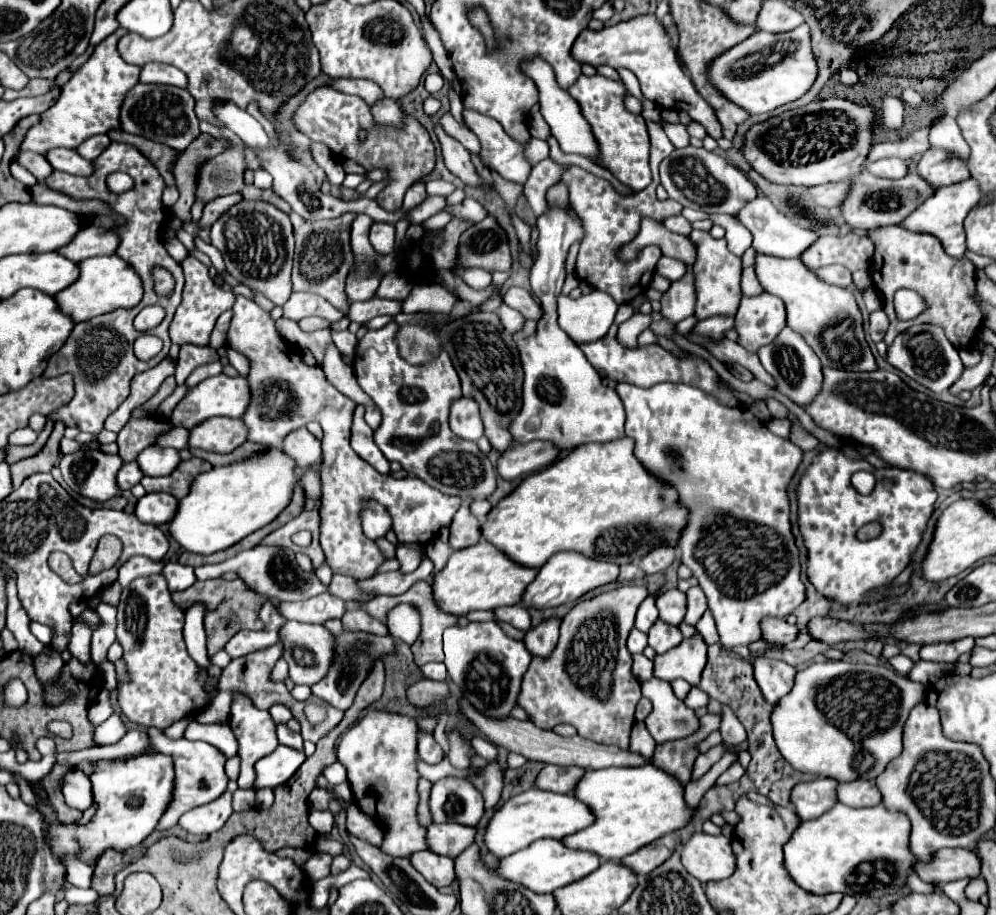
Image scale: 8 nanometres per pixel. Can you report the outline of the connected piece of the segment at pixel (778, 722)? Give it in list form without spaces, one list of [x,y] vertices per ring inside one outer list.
[[[822,661],[796,675],[794,689],[778,701],[772,711],[774,739],[784,759],[802,773],[848,783],[856,779],[876,781],[876,777],[902,753],[902,729],[914,705],[924,701],[924,685],[898,675],[886,665],[866,665],[848,661]]]

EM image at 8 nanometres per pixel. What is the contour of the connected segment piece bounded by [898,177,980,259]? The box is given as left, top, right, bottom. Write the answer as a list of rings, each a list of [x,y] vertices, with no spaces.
[[[972,177],[958,183],[958,185],[950,185],[950,187],[942,187],[938,189],[932,197],[928,197],[922,205],[918,205],[902,223],[898,223],[900,227],[908,229],[908,231],[914,231],[914,233],[928,233],[928,235],[934,235],[944,251],[952,257],[964,257],[966,253],[966,237],[964,237],[964,217],[968,215],[968,211],[978,203],[980,199],[980,187],[978,187],[978,181],[974,181]]]

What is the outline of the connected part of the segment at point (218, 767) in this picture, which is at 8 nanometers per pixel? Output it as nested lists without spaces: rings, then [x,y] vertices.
[[[154,729],[148,733],[150,743],[156,745],[156,749],[164,755],[170,755],[174,761],[174,791],[172,791],[172,799],[156,827],[156,831],[166,831],[170,827],[176,825],[178,815],[182,815],[188,809],[206,805],[214,799],[218,799],[224,791],[226,791],[226,783],[228,777],[224,773],[224,763],[226,757],[212,745],[204,743],[204,741],[186,741],[186,739],[168,739],[162,735],[160,729]]]

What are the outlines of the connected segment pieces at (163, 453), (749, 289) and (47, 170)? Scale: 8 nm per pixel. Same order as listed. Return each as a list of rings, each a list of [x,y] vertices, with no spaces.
[[[150,445],[136,457],[136,463],[144,475],[162,477],[174,471],[174,467],[180,463],[180,457],[176,449],[162,449],[158,445]]]
[[[754,267],[744,269],[744,273],[742,273],[742,293],[750,297],[750,295],[758,295],[758,293],[762,293],[762,291],[764,291],[764,289],[762,289],[758,277],[756,277]]]
[[[20,151],[16,161],[22,167],[26,167],[38,181],[46,179],[46,175],[52,173],[52,167],[50,167],[50,163],[46,161],[44,155],[38,155],[38,153],[32,153],[32,151]]]

